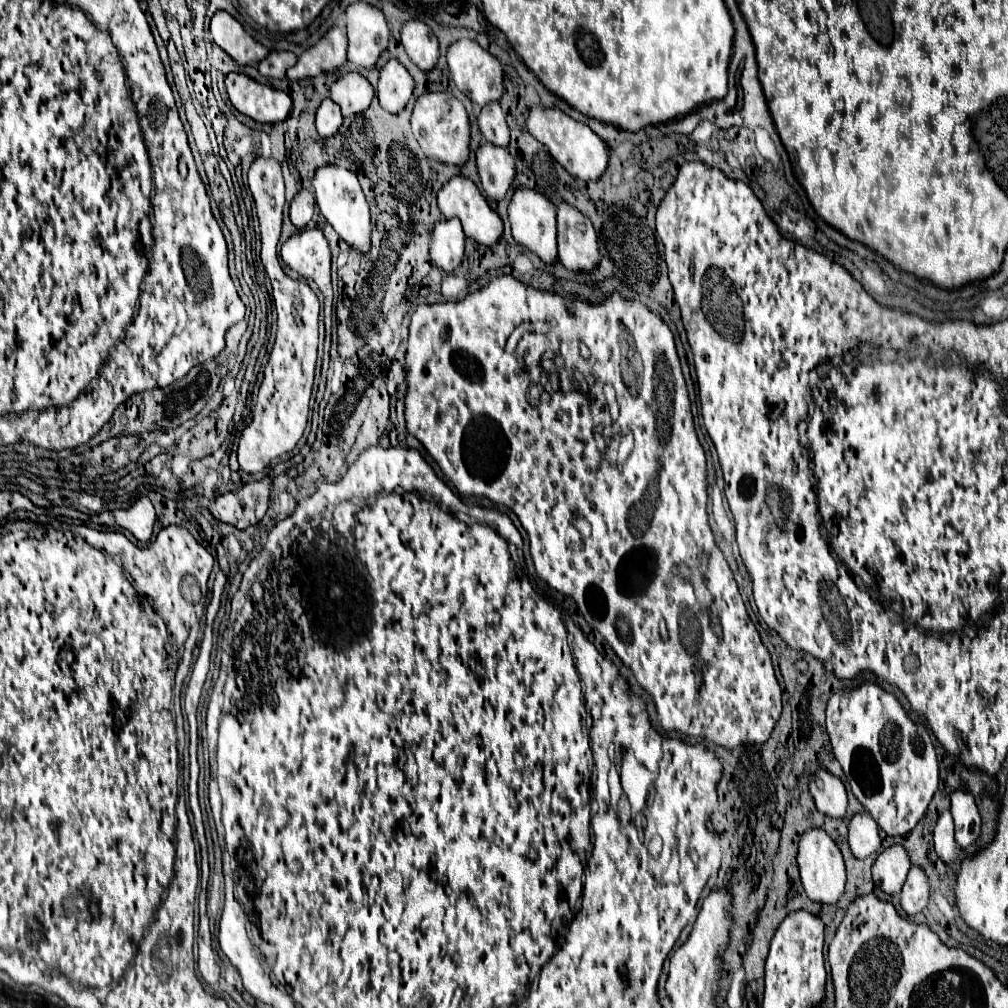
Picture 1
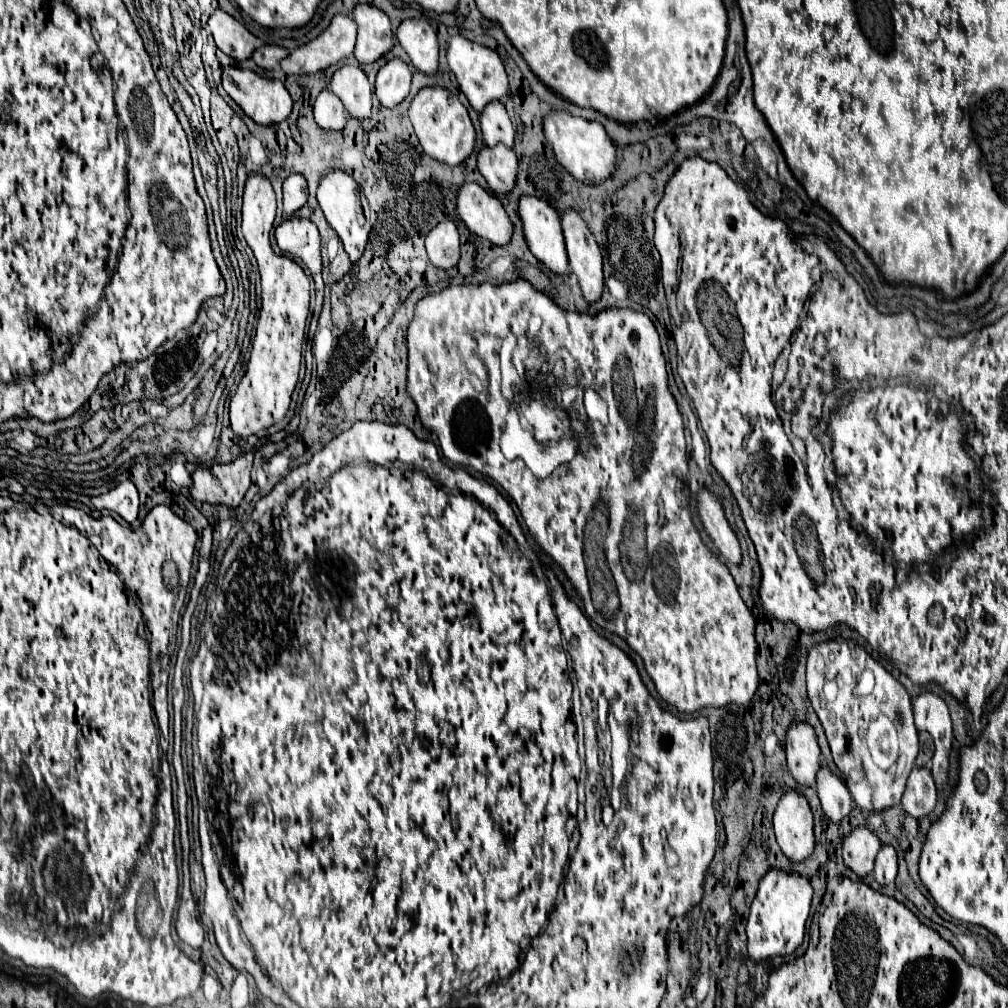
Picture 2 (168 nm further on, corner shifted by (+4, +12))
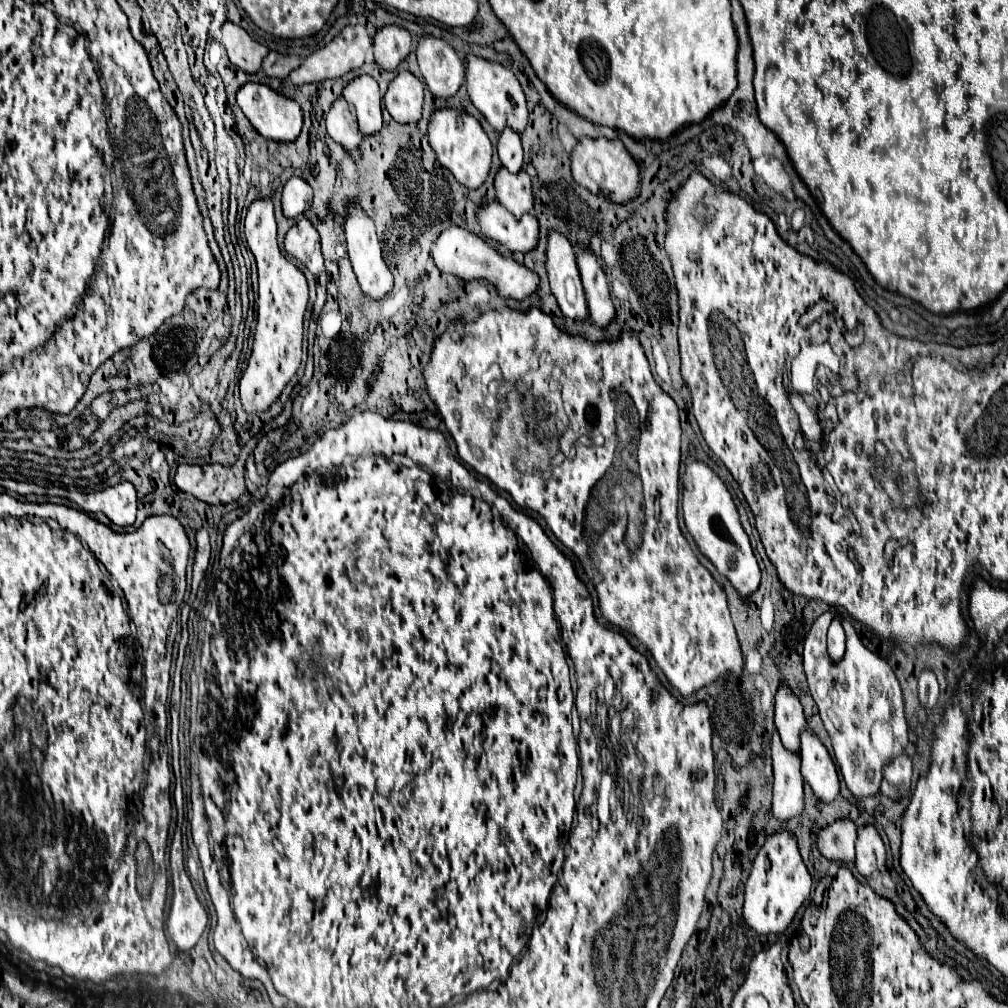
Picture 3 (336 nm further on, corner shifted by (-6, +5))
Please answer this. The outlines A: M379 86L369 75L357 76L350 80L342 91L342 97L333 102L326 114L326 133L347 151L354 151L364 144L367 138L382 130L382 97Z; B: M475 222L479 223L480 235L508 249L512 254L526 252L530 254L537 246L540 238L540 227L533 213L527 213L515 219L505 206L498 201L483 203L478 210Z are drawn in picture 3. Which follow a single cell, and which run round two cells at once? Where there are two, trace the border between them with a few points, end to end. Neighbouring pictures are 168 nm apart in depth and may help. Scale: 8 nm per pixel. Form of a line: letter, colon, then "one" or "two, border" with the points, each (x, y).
A: two, border (342, 96), (354, 110), (357, 127), (365, 139)
B: one

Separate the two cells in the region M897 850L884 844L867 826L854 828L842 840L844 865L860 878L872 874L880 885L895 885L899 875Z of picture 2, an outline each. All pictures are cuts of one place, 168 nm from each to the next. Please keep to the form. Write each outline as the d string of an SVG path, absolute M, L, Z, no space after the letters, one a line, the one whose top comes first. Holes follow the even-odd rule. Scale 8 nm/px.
M867 826L854 828L842 840L844 865L860 878L872 874L878 851L884 843Z
M884 844L878 851L872 875L880 885L895 885L899 875L899 857L897 850Z

